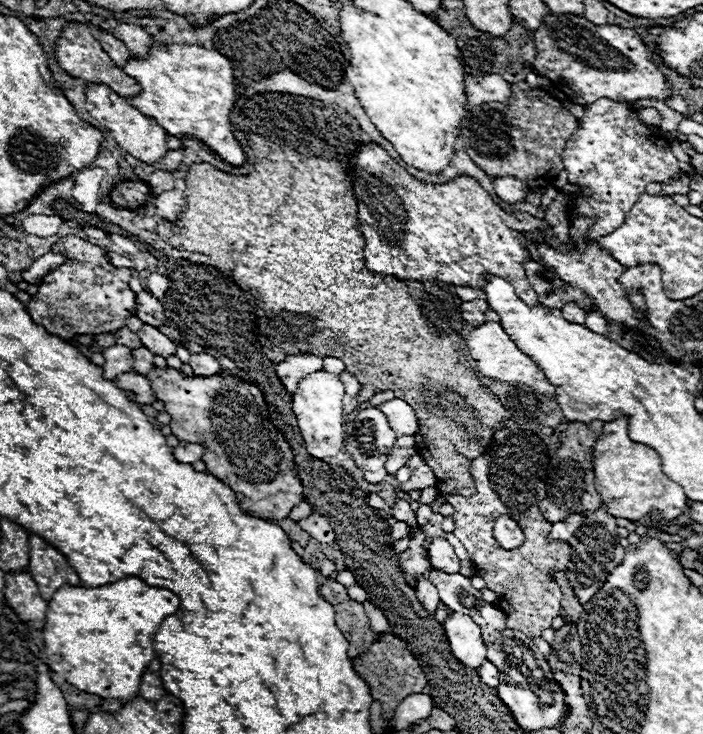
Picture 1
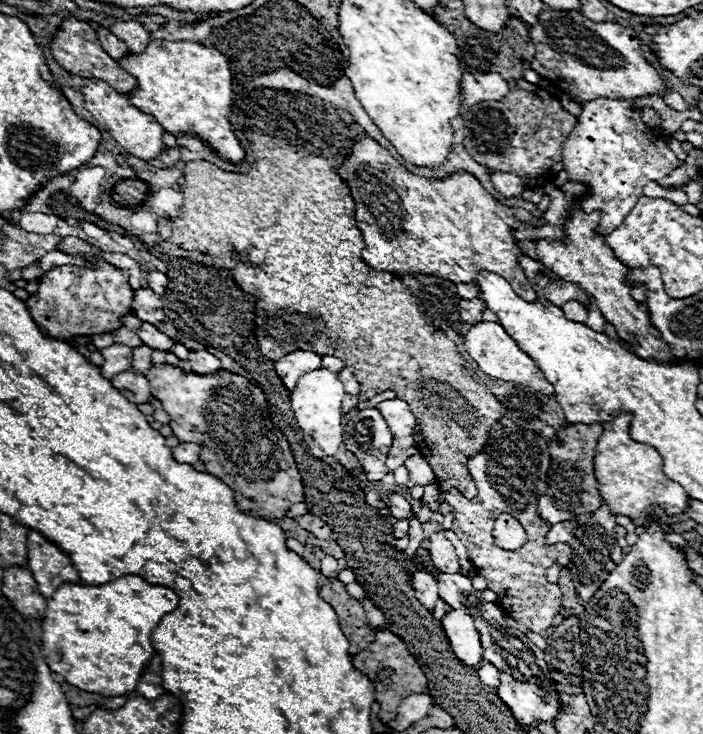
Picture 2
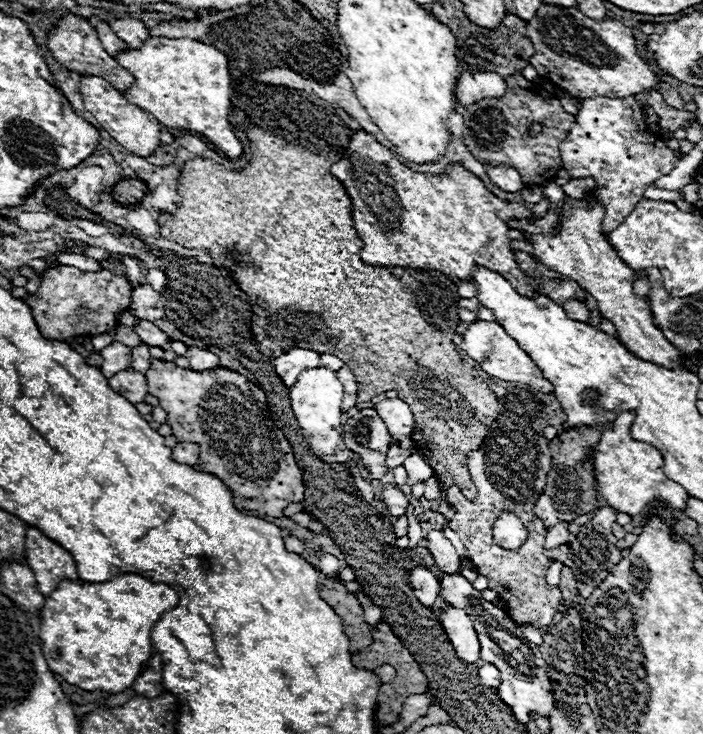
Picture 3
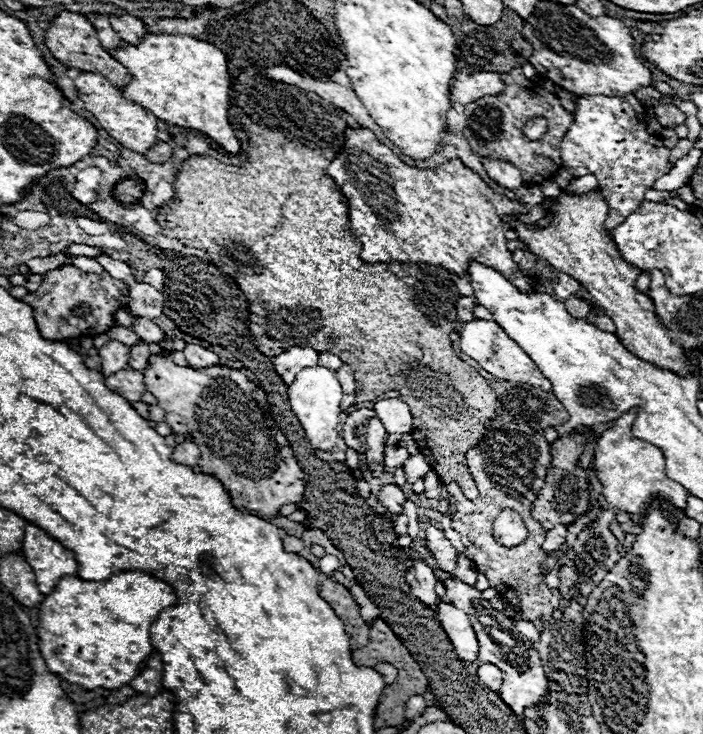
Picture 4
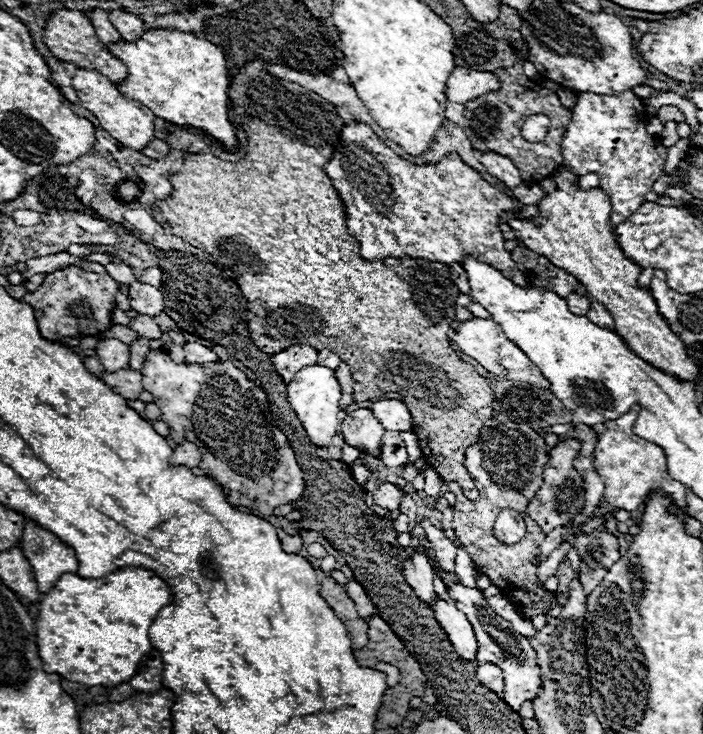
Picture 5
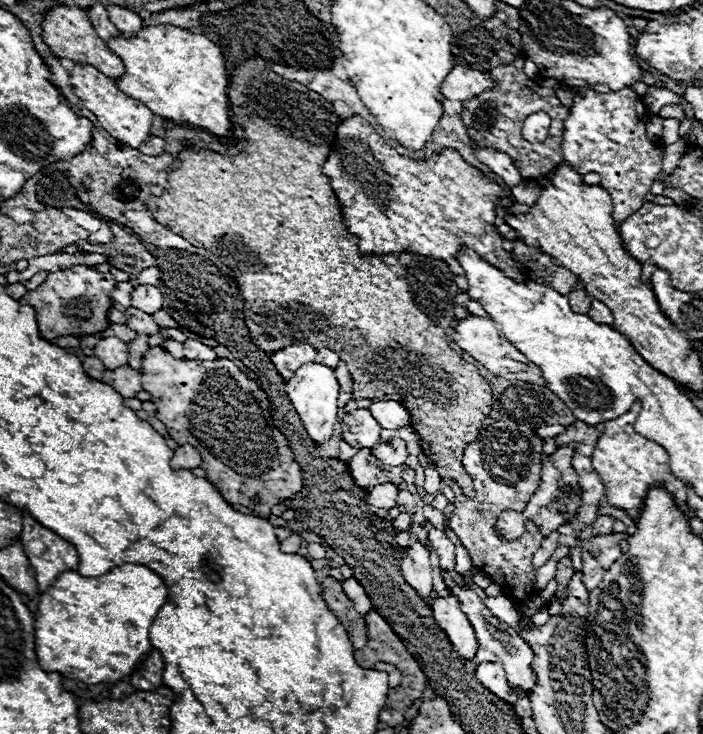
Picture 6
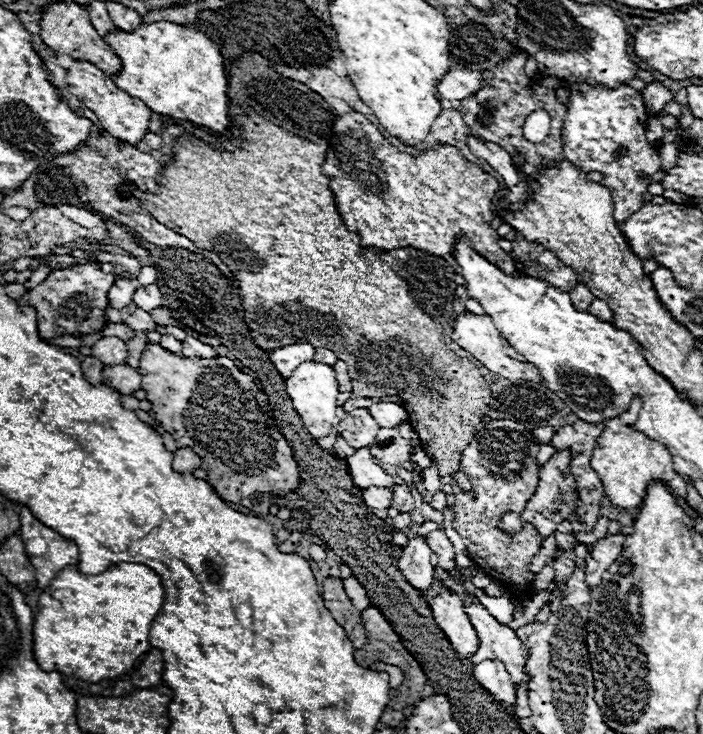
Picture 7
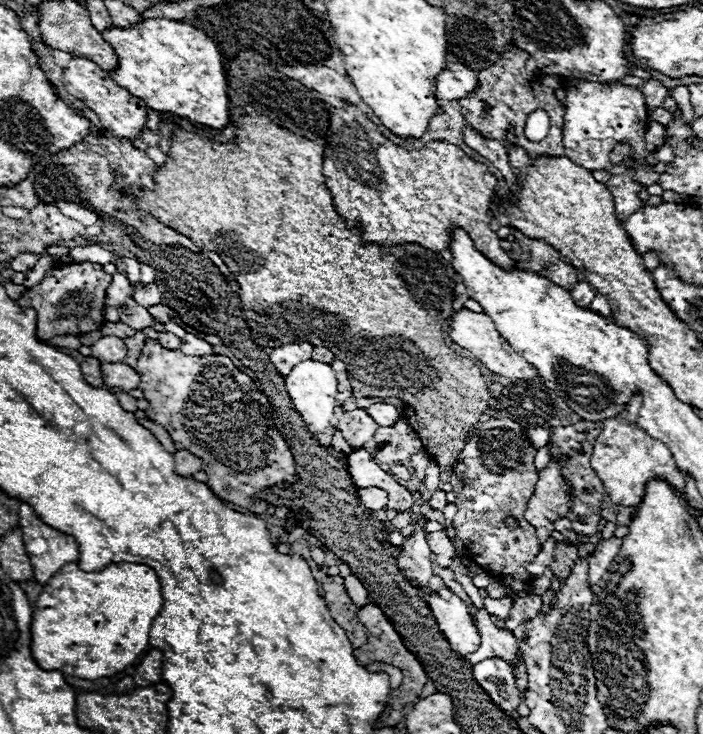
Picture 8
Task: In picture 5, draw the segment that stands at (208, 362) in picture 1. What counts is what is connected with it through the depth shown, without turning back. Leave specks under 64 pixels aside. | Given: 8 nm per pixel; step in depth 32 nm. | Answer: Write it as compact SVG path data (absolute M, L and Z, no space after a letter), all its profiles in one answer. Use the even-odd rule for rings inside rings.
M186 342L184 354L186 354L186 362L216 362L218 360L218 356L210 348L198 342Z

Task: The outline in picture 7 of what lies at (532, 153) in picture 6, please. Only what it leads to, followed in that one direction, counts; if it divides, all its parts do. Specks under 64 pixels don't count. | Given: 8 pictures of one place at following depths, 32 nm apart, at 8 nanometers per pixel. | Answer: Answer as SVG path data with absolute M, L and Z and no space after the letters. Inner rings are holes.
M516 50L514 54L510 54L510 58L498 62L494 68L484 70L482 78L484 78L486 86L482 90L478 90L476 94L464 98L460 104L462 104L464 122L470 126L470 132L474 136L482 138L484 142L498 142L510 154L514 154L514 150L520 150L526 158L524 174L532 174L532 172L540 170L540 164L550 164L558 158L564 158L562 122L564 122L564 116L566 116L566 106L558 102L552 88L540 86L536 80L532 80L524 72L524 62L526 60L528 60L528 56L522 50ZM534 110L546 110L552 118L550 134L540 144L528 142L522 134L524 120Z

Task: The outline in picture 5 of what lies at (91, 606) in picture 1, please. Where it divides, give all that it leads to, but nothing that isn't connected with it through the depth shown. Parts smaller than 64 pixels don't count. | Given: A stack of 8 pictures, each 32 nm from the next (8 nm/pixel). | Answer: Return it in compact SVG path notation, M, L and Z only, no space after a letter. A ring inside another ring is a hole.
M124 566L104 578L82 578L78 574L62 574L54 584L54 590L46 592L38 604L36 636L38 636L38 656L46 672L56 672L66 680L82 682L86 686L116 686L128 682L142 660L144 654L152 650L148 628L152 626L158 612L170 604L170 588L154 572Z

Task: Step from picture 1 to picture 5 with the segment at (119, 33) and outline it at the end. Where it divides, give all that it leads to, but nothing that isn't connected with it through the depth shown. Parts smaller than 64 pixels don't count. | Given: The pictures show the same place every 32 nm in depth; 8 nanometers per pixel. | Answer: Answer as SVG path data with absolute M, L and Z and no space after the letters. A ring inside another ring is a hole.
M122 8L110 10L108 14L110 14L110 22L120 32L122 38L138 38L138 34L142 34L144 22L136 14L130 14L130 12L122 10Z

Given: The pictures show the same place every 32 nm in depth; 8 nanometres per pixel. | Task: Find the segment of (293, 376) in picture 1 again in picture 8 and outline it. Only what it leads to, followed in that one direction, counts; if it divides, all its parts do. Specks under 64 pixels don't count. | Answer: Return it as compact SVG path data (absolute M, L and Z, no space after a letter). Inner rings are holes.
M300 342L300 344L284 344L270 352L270 362L276 366L276 370L286 376L290 374L292 366L302 362L302 358L312 358L312 344Z

